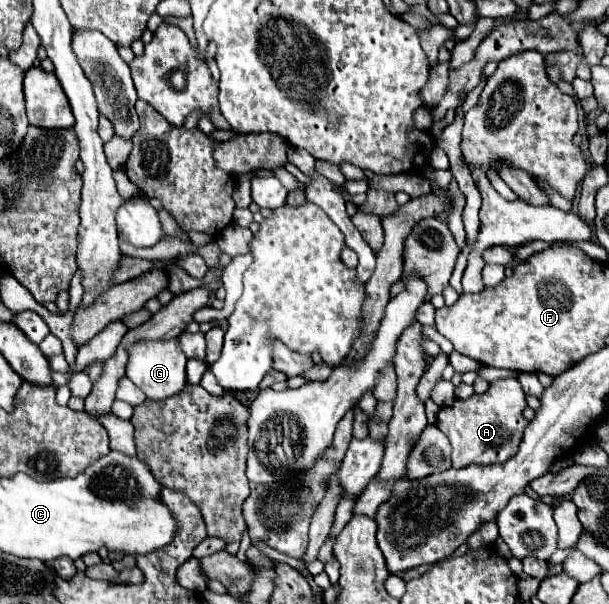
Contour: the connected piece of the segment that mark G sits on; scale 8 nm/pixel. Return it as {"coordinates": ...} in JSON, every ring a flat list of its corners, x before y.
{"coordinates":[[165,340,165,342,141,342,129,348,129,364,127,364,127,378,143,390,143,394,151,400,165,400,173,394,179,394,187,386,185,374,187,358,179,350,179,340]]}

